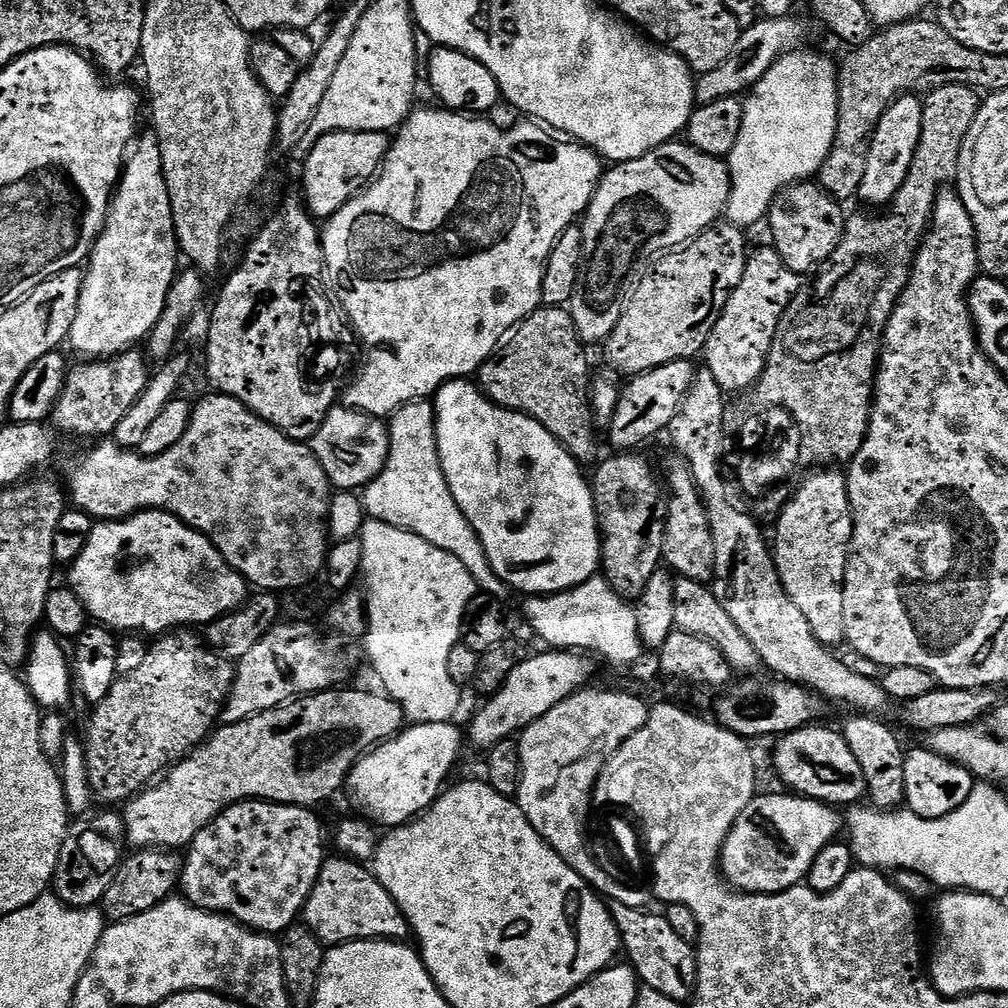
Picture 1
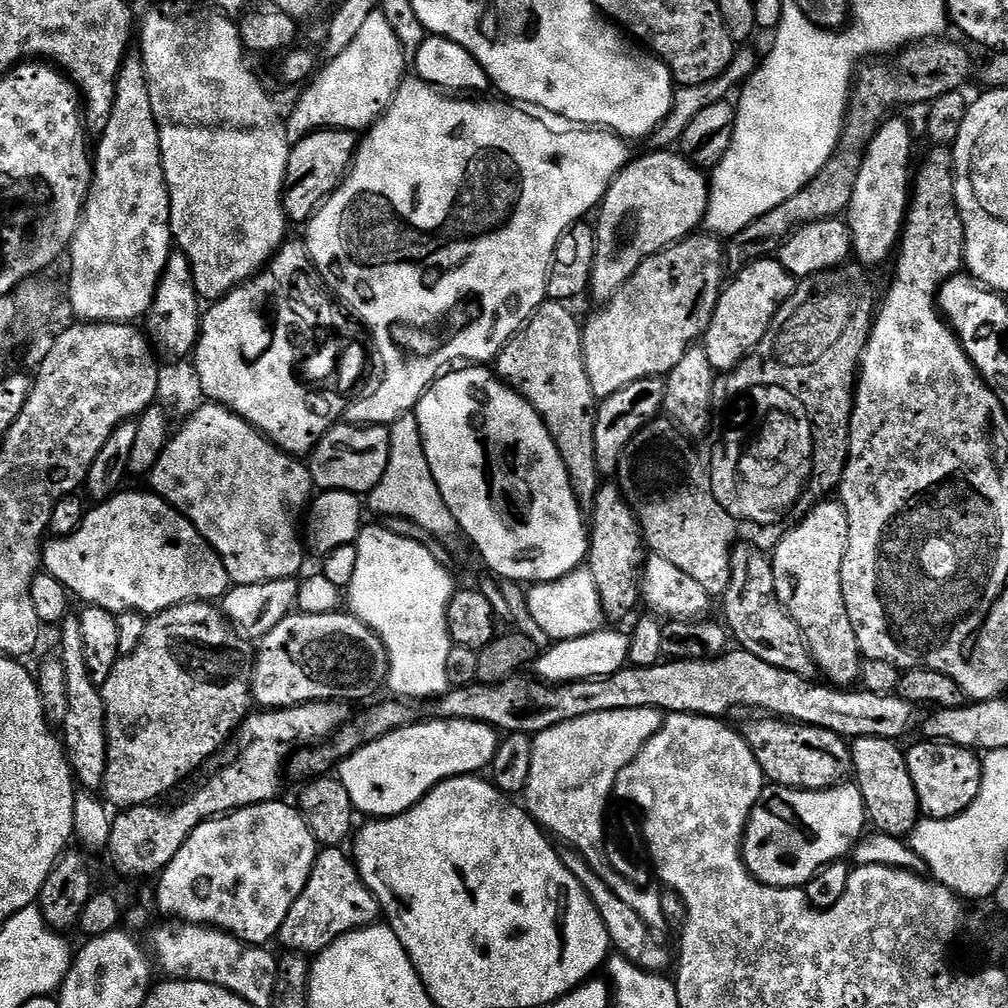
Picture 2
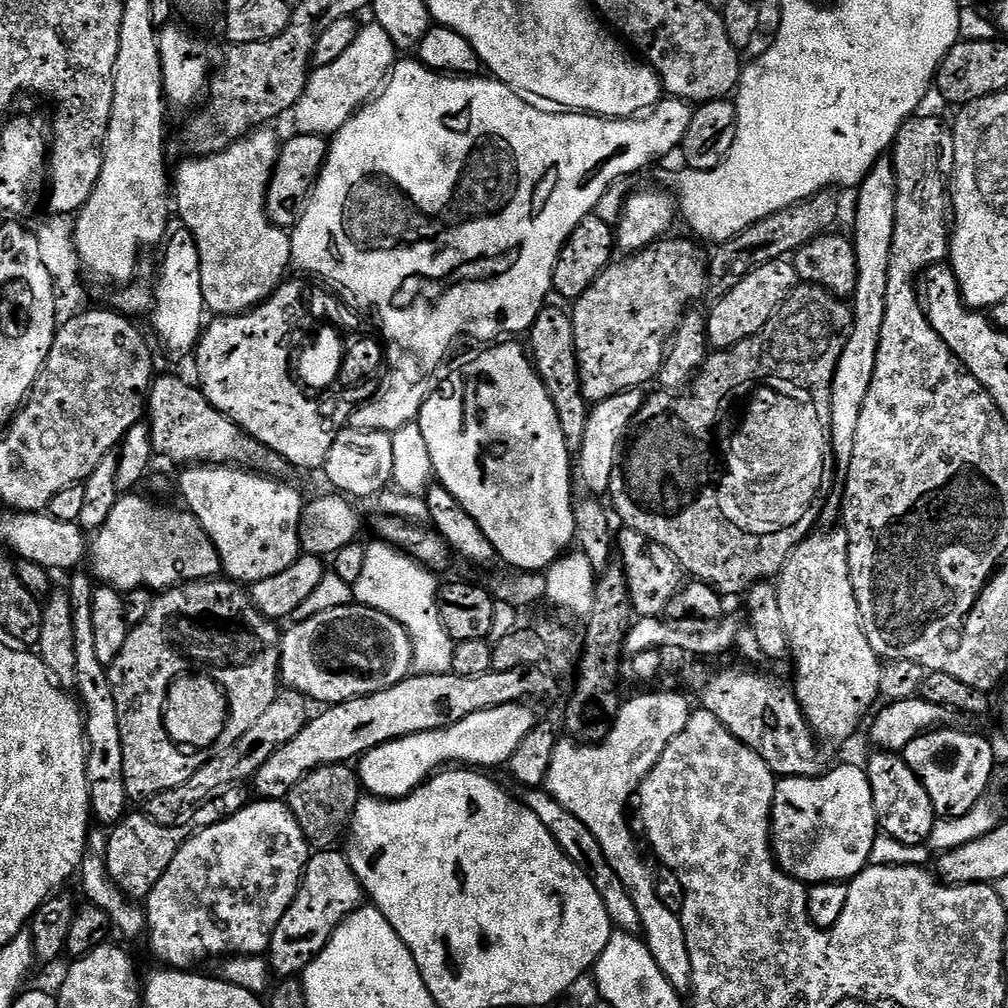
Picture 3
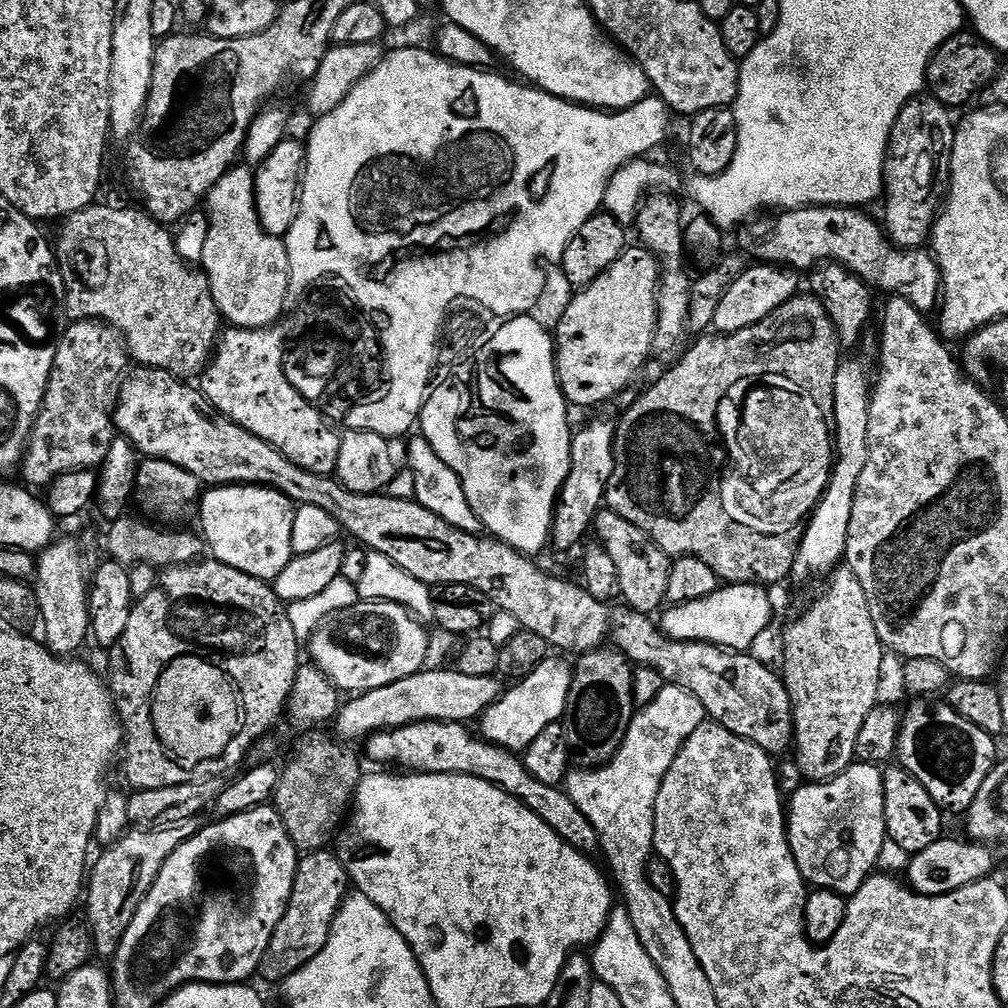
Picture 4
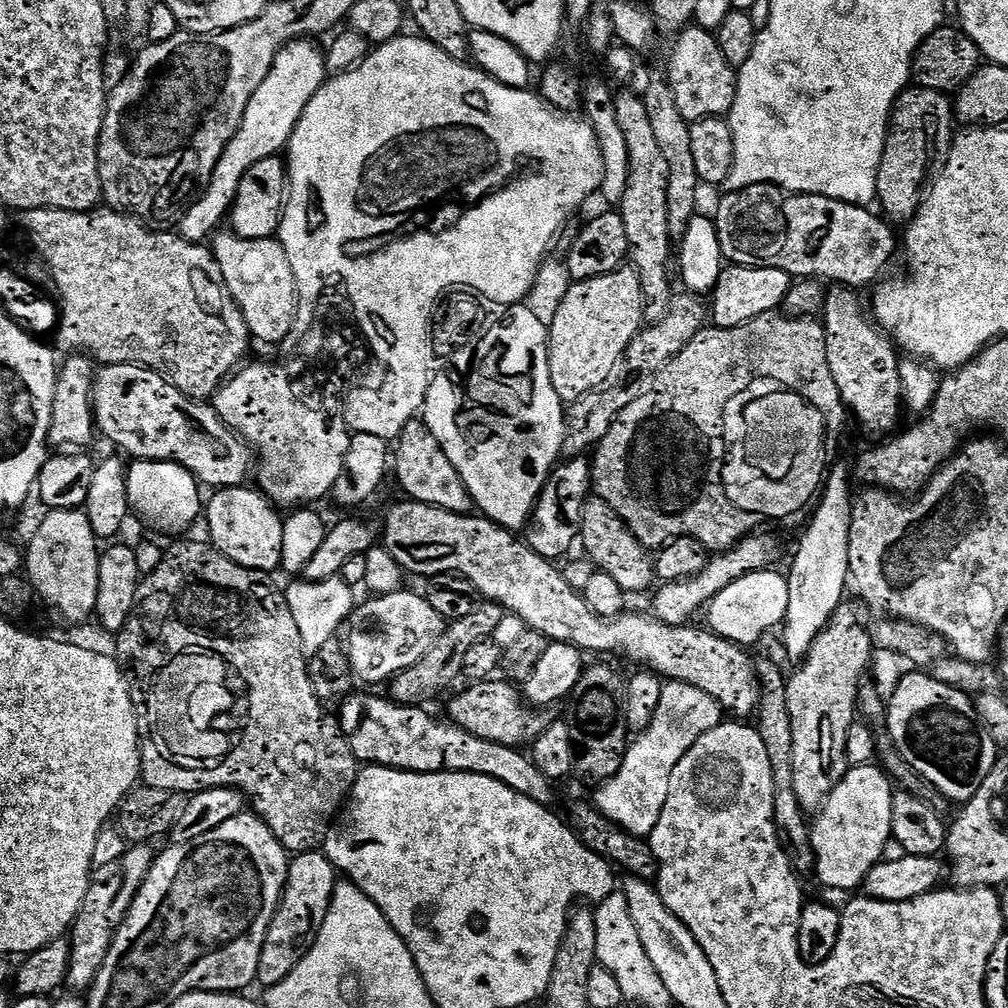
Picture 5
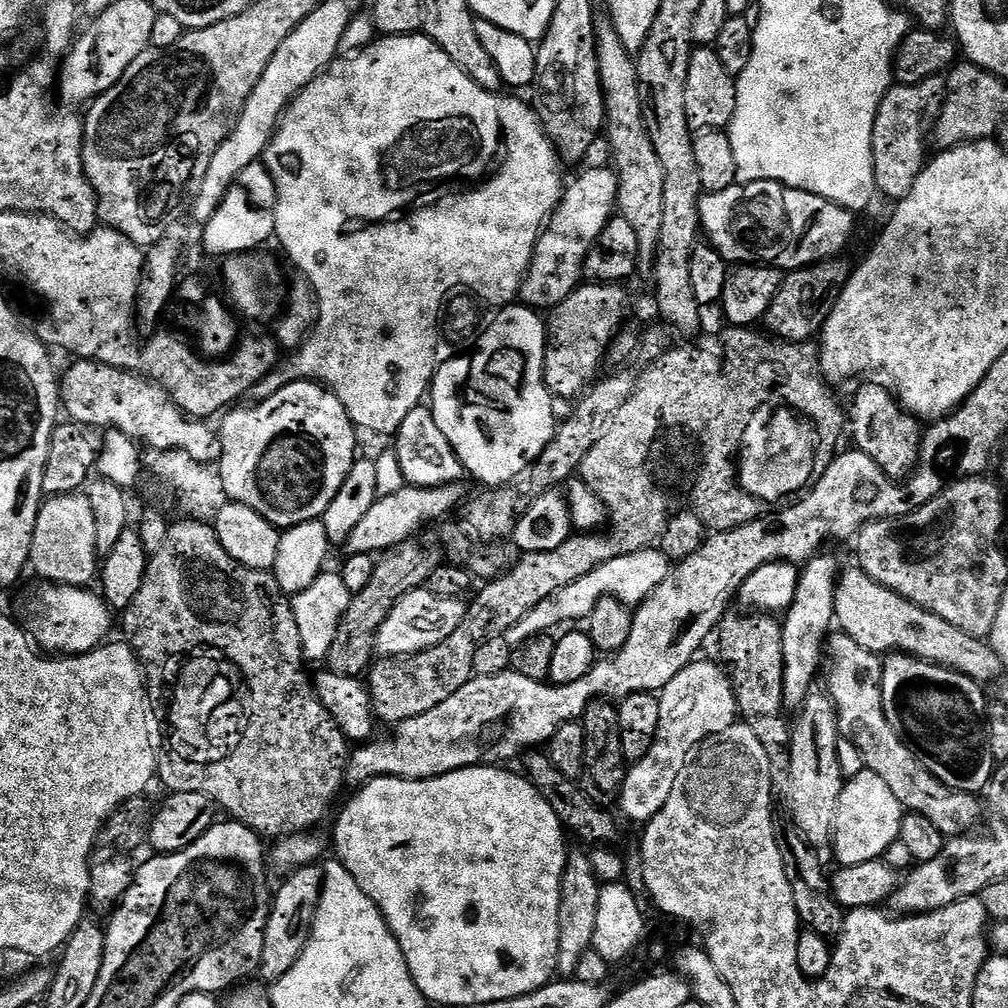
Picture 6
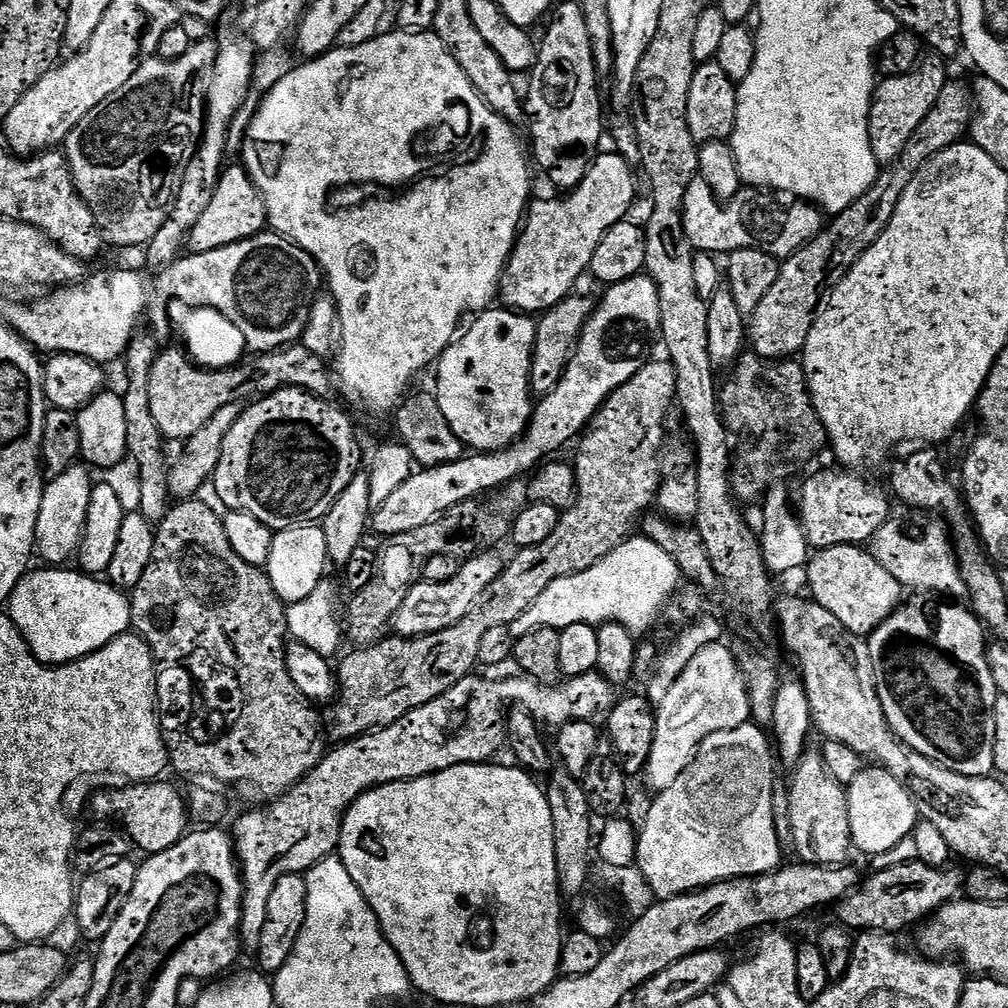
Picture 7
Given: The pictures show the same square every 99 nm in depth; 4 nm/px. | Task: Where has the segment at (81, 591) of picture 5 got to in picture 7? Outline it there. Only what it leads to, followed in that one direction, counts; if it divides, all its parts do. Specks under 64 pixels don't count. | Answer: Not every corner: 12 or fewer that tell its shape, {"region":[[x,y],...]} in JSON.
{"region":[[71,464],[47,481],[36,523],[45,565],[75,557],[93,473]]}

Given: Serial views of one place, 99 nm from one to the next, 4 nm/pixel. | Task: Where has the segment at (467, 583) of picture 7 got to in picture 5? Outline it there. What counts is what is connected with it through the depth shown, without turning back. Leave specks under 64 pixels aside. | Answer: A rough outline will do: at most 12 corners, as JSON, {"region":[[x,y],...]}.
{"region":[[419,591],[386,592],[346,621],[364,686],[391,681],[446,621]]}

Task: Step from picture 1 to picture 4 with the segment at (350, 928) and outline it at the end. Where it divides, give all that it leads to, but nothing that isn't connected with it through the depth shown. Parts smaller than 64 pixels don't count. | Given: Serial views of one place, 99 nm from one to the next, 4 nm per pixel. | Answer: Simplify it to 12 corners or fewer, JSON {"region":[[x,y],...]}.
{"region":[[335,851],[301,855],[259,979],[279,985],[326,946],[349,891]]}

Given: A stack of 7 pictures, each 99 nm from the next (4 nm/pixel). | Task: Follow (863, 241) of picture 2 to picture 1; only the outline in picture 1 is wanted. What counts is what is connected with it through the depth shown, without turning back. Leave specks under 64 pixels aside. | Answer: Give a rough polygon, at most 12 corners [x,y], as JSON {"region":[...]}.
{"region":[[902,94],[872,135],[859,199],[891,205],[922,134],[924,106]]}

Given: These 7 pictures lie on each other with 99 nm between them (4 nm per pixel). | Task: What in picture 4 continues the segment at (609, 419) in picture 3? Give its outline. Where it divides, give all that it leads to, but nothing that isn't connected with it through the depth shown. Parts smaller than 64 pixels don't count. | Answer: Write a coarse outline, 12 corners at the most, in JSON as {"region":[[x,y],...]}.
{"region":[[592,420],[572,437],[551,547],[593,531],[614,472],[616,424]]}

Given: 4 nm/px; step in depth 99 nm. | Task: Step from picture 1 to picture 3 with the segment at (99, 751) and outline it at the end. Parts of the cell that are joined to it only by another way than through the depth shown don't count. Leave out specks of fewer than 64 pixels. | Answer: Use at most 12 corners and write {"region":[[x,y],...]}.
{"region":[[228,578],[153,599],[107,665],[129,801],[210,759],[164,729],[173,681],[223,689],[228,752],[276,700],[282,632]]}

